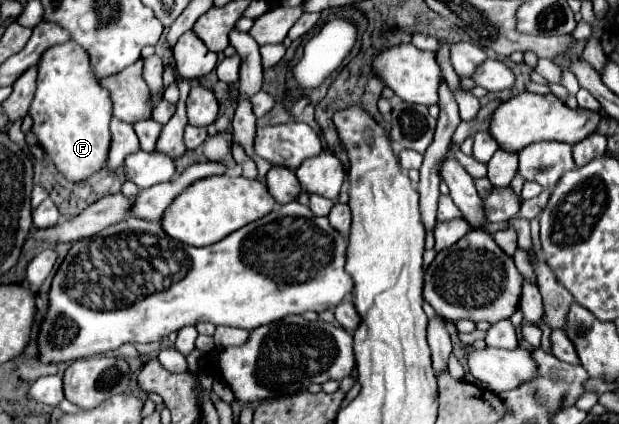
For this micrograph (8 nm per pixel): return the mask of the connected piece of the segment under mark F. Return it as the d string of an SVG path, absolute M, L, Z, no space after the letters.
M68 41L44 53L38 63L38 89L28 113L34 119L32 131L40 147L72 183L104 169L110 149L108 123L112 119L112 101L110 93L96 81L90 57L80 45Z

